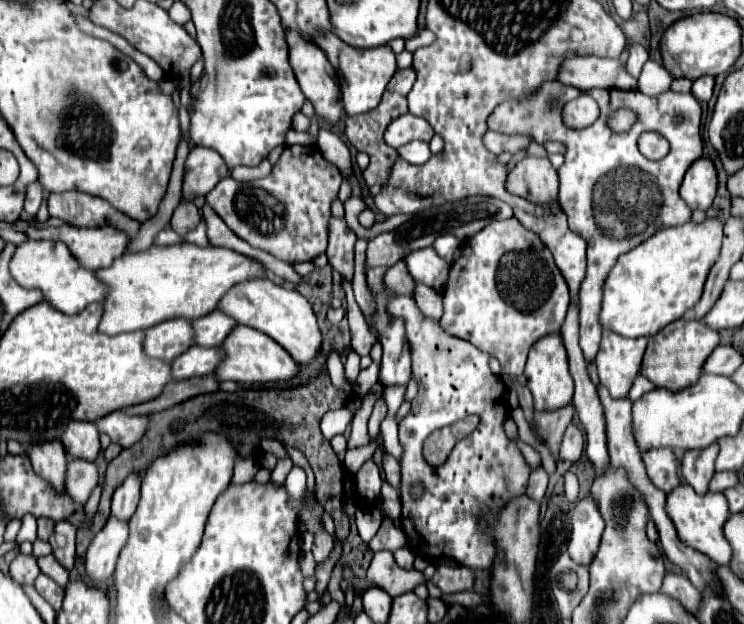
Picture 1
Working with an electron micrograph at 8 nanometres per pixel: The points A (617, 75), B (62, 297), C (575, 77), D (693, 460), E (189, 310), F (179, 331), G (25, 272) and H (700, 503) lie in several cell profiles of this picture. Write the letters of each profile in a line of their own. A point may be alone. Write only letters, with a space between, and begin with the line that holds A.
A C
B G
D
E
F
H

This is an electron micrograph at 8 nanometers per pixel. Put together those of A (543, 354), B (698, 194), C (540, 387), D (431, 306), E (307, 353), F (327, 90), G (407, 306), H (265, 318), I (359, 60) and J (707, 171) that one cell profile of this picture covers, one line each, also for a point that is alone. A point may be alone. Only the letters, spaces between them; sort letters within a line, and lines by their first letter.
A C
B J
D
E H
F
G
I

